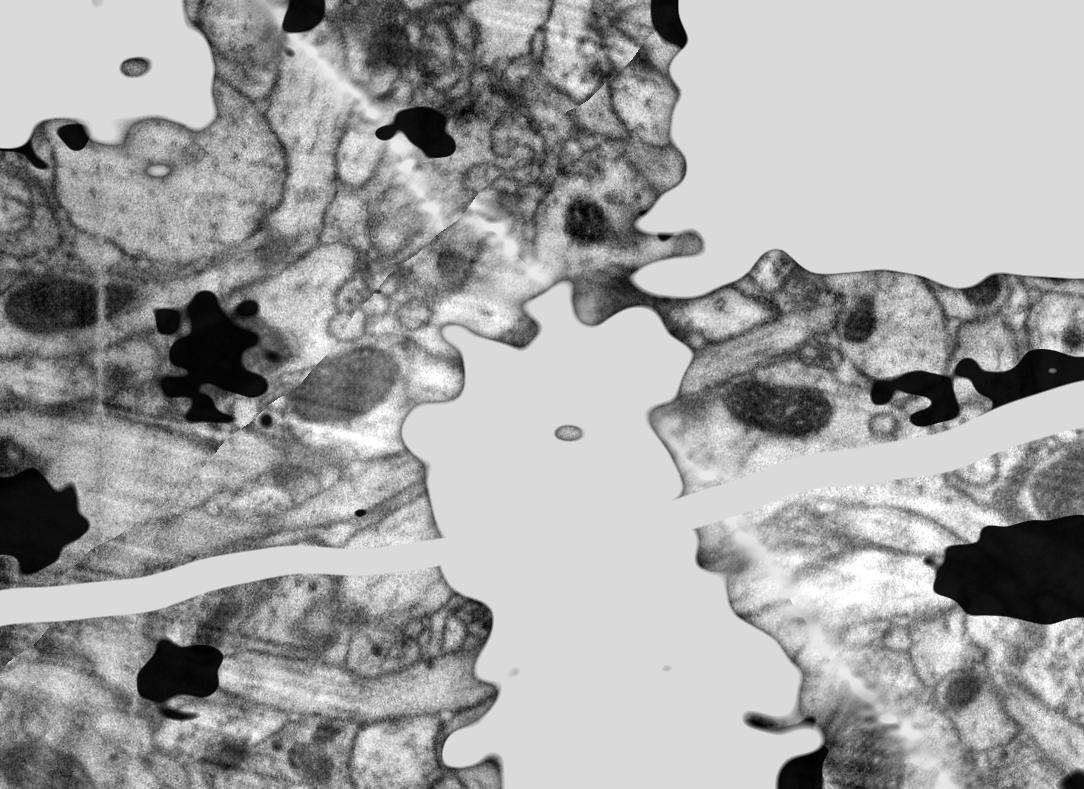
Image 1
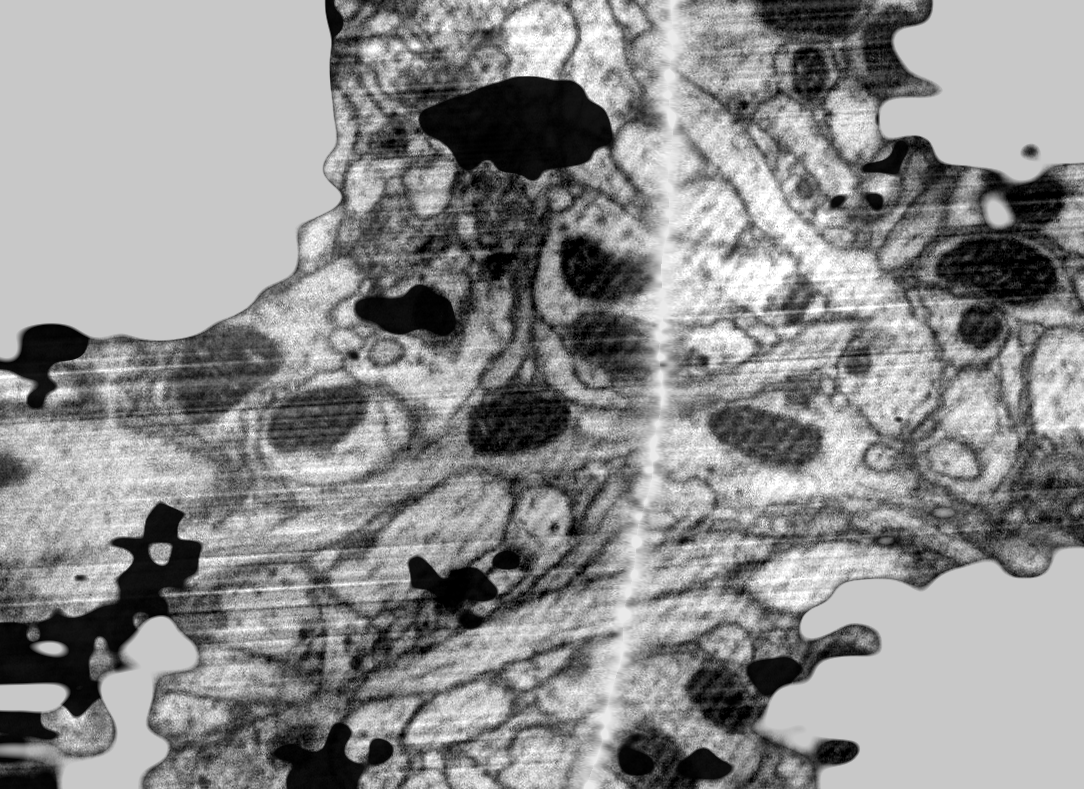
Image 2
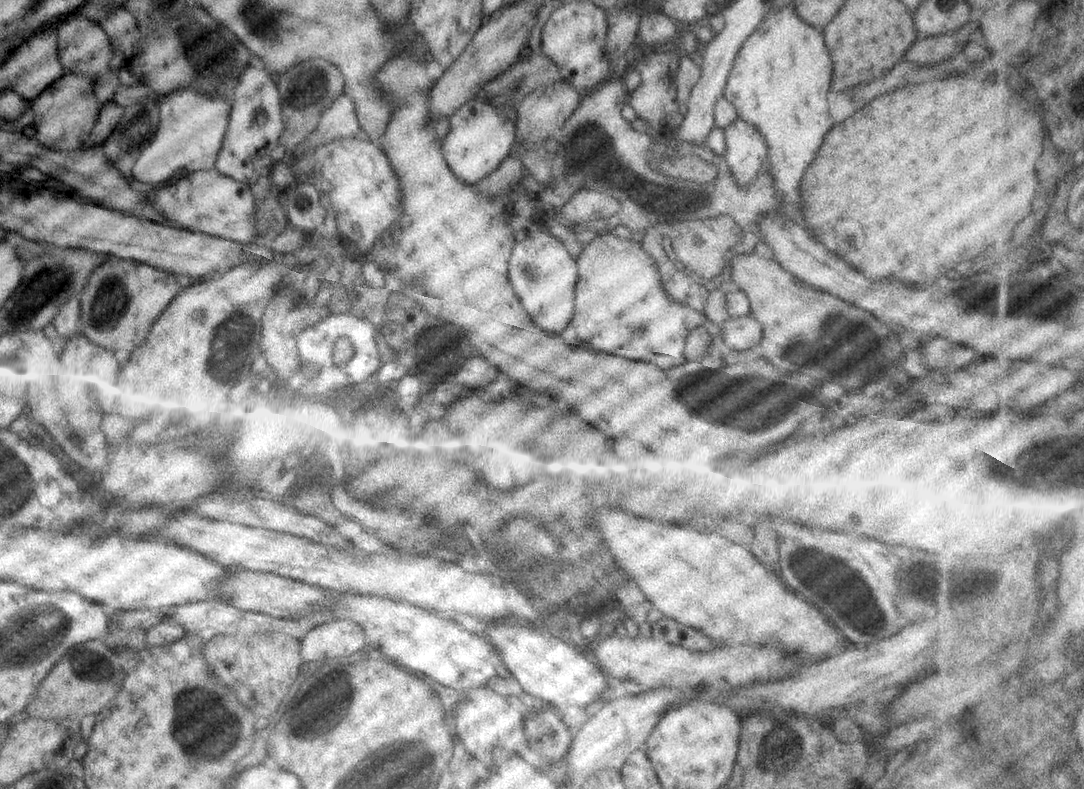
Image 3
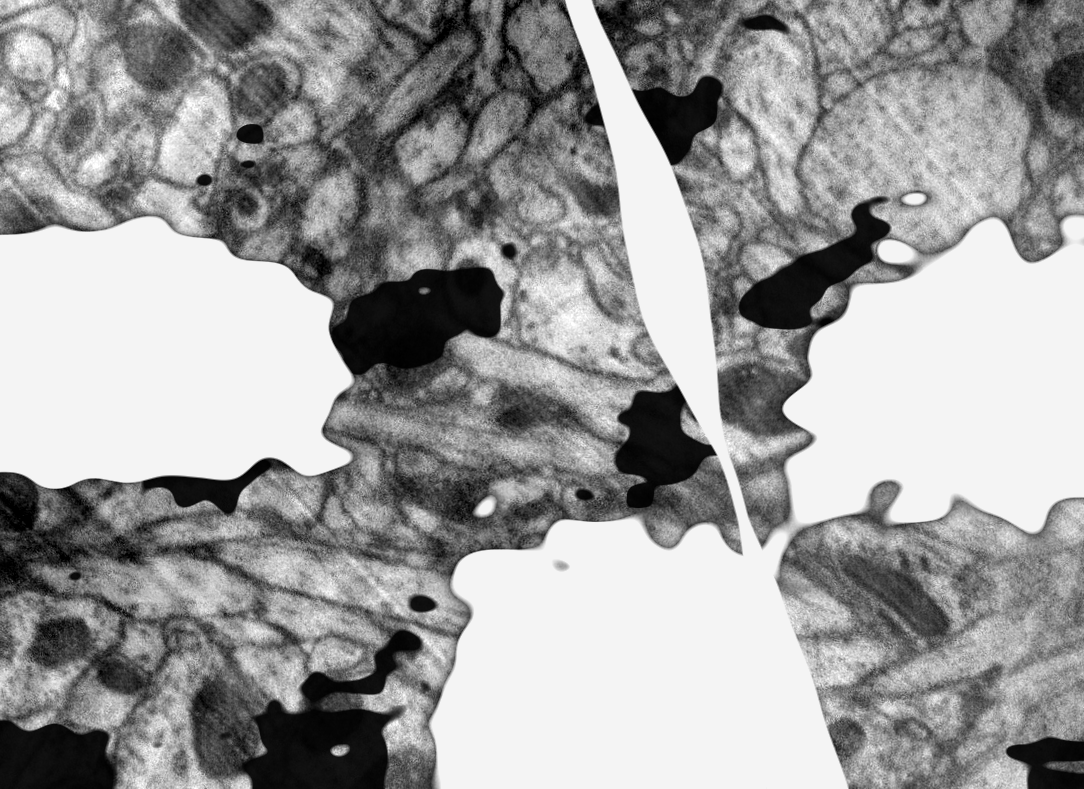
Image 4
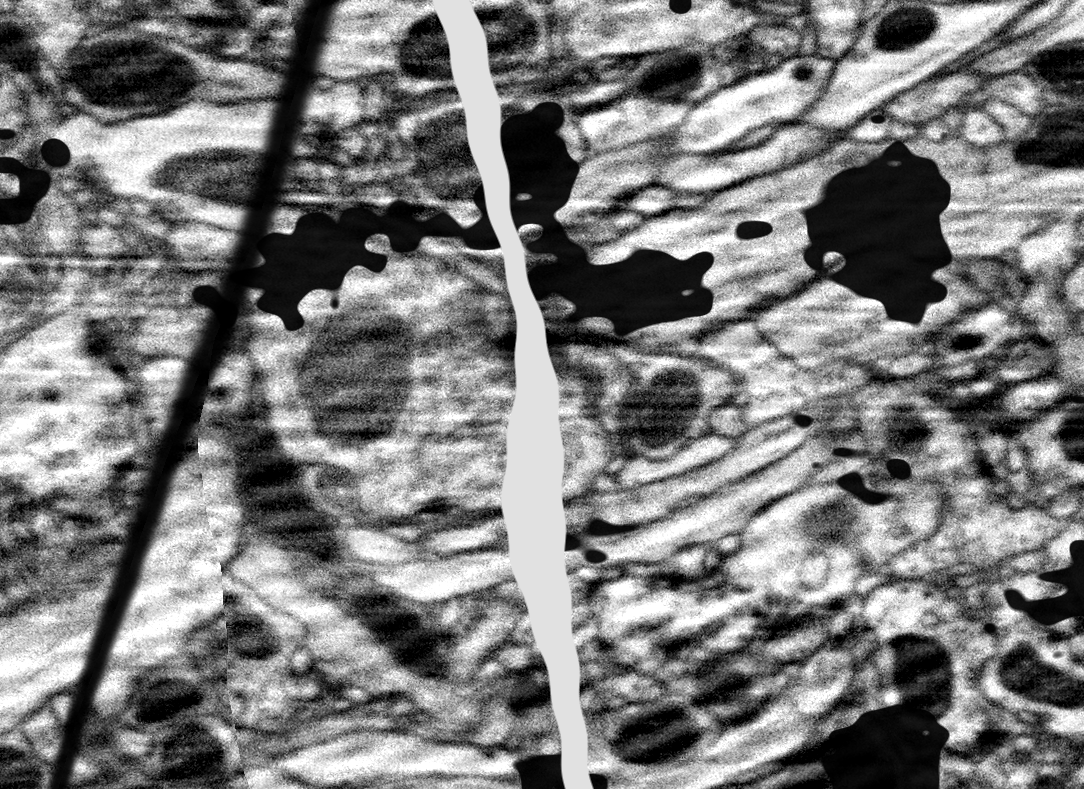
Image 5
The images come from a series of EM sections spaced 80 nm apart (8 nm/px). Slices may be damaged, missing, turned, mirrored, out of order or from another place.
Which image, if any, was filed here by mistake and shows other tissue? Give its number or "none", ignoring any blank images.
5

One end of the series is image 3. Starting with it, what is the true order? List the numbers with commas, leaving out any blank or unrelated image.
3, 4, 1, 2

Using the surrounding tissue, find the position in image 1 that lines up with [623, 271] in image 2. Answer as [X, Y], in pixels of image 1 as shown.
[626, 221]

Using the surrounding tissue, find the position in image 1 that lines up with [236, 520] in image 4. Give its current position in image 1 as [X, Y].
[827, 511]

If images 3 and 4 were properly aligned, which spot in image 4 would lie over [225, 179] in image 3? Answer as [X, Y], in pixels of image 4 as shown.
[165, 182]

